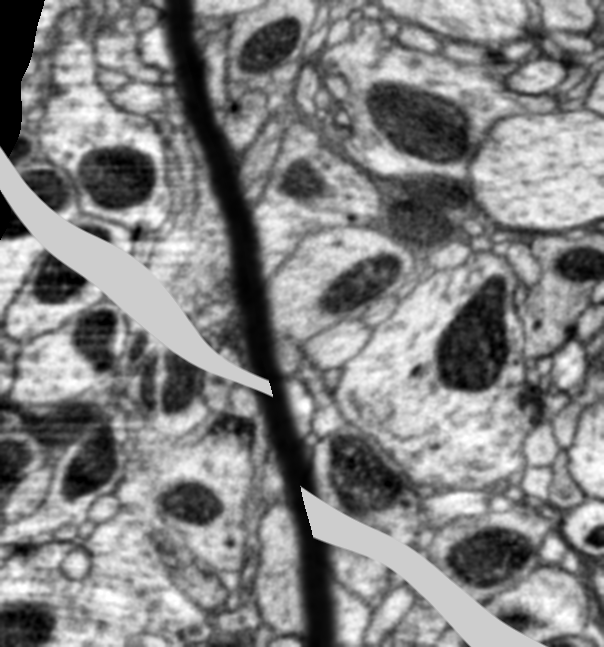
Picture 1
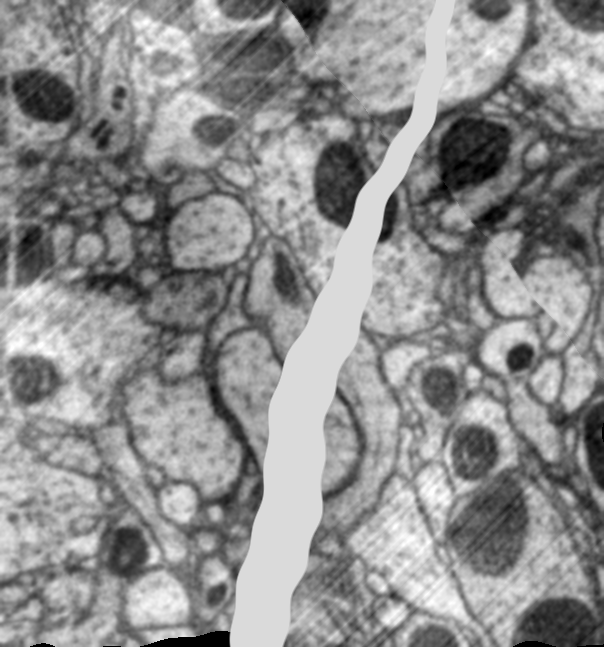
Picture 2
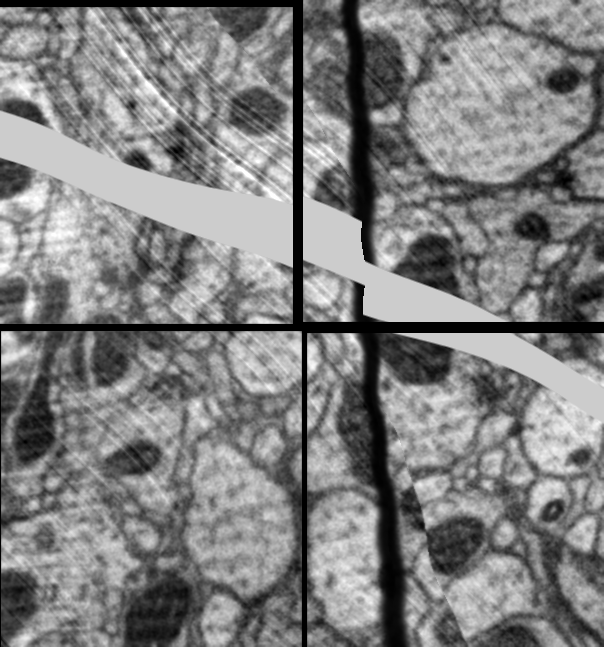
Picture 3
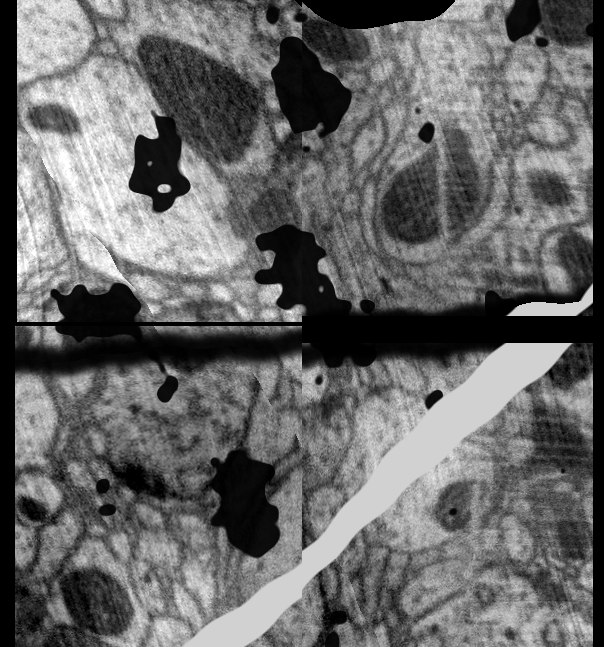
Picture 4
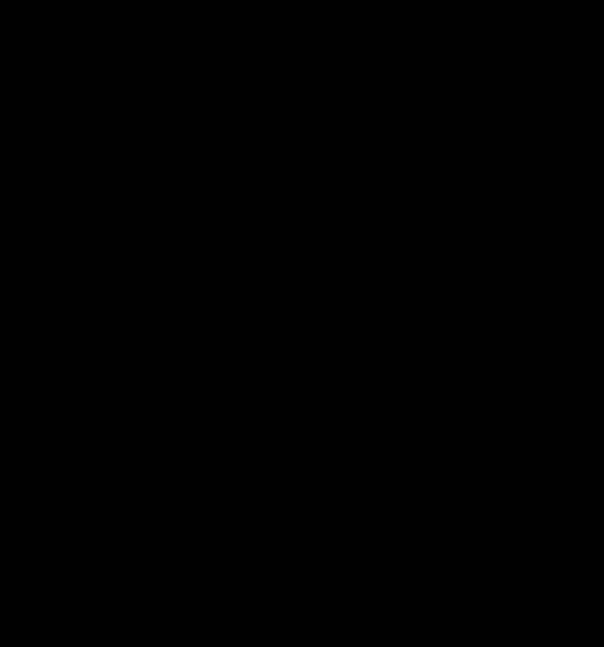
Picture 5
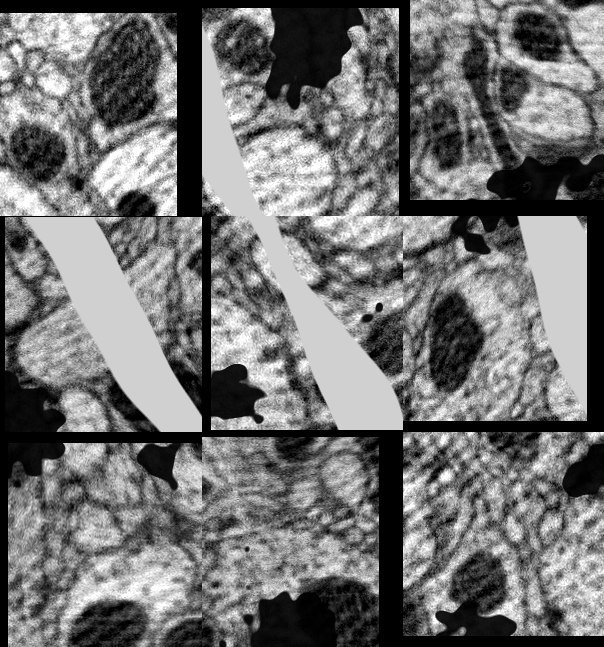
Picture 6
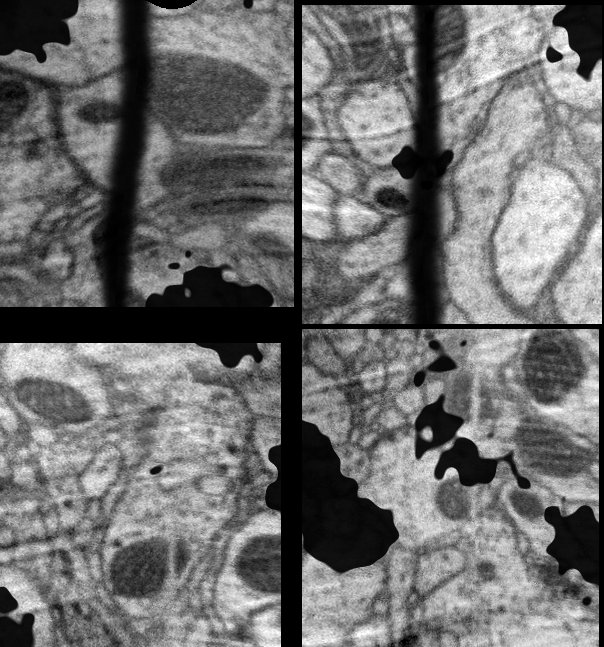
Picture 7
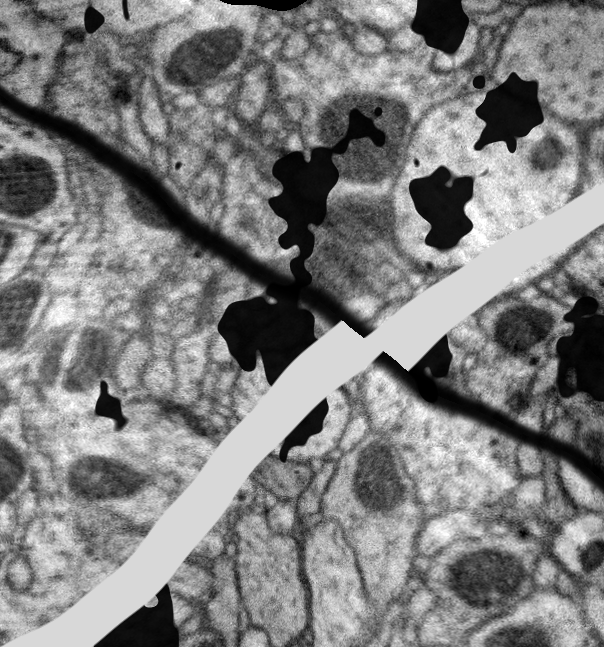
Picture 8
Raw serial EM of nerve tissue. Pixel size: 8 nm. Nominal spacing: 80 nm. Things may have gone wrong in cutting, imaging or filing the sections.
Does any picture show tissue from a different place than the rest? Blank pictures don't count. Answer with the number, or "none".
none

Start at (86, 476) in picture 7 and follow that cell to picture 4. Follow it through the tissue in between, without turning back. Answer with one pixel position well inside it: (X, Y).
(370, 140)

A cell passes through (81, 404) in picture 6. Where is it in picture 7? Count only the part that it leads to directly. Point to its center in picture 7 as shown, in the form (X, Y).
(371, 642)

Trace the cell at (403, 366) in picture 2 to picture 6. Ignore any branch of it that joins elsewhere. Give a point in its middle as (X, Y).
(50, 78)

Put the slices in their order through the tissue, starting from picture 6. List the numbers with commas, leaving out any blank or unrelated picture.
6, 3, 1, 8, 2, 7, 4

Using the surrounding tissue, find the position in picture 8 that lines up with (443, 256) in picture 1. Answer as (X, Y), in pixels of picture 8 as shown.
(359, 304)

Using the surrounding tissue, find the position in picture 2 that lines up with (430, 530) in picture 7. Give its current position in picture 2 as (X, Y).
(64, 412)

